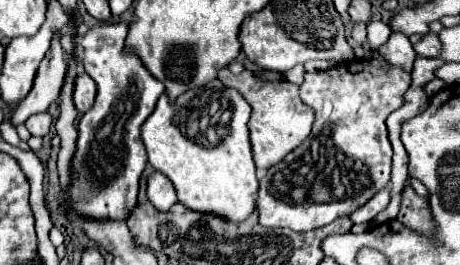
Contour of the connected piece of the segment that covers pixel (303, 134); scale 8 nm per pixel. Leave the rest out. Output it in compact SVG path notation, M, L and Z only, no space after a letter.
M220 69L218 79L222 79L224 85L228 87L236 87L252 107L252 117L248 125L250 125L252 155L258 169L268 169L280 163L284 155L294 151L310 135L314 123L314 111L300 99L298 87L294 83L288 83L284 79L264 81L256 77L252 71L242 71L240 75L234 75L228 69Z

